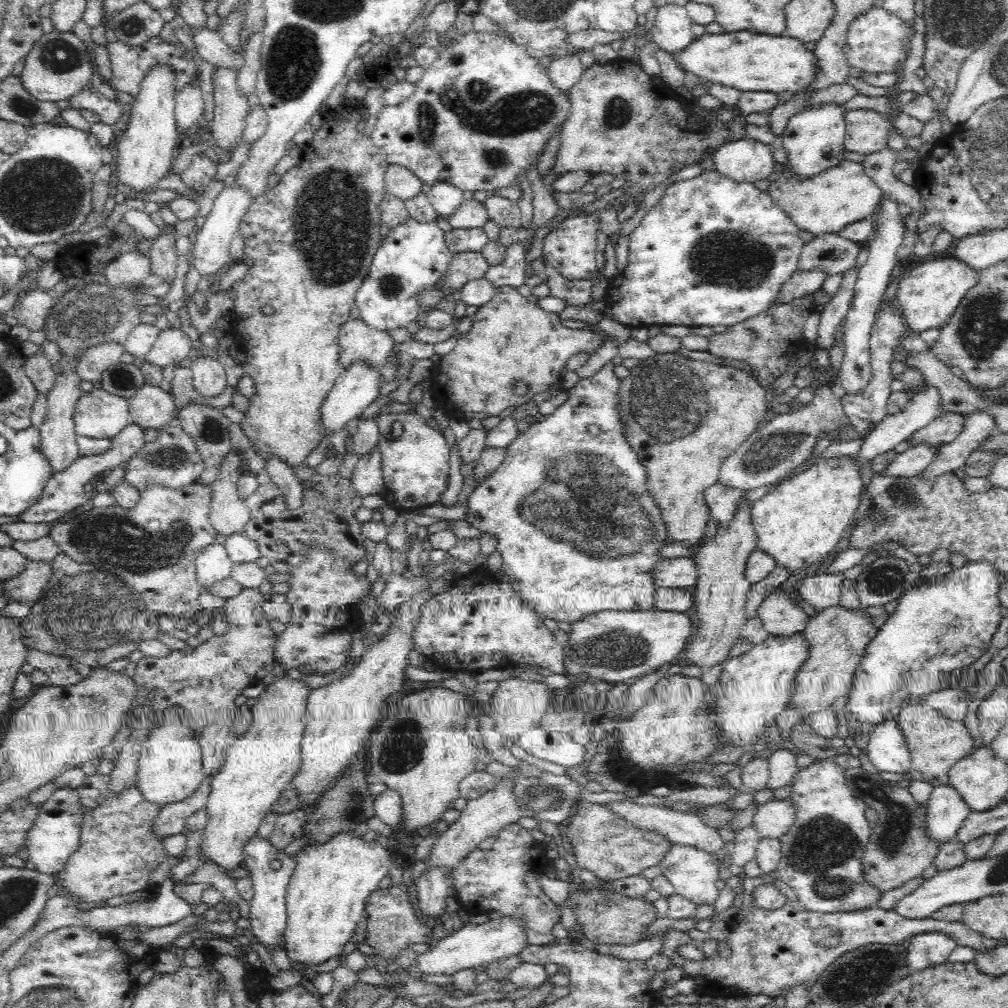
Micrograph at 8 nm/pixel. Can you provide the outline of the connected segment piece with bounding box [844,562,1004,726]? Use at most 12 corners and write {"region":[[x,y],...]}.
{"region":[[985,562],[903,592],[848,688],[875,726],[947,689],[1004,613]]}

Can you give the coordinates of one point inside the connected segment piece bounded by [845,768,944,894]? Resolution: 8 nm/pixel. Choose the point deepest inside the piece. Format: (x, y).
(899, 849)

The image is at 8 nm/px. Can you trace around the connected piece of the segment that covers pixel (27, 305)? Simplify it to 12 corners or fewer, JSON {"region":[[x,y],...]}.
{"region":[[40,288],[18,306],[20,326],[45,330],[55,297]]}

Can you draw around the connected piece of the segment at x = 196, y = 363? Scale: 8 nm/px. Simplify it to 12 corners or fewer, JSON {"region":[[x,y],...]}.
{"region":[[193,356],[193,384],[206,396],[227,387],[215,357]]}

